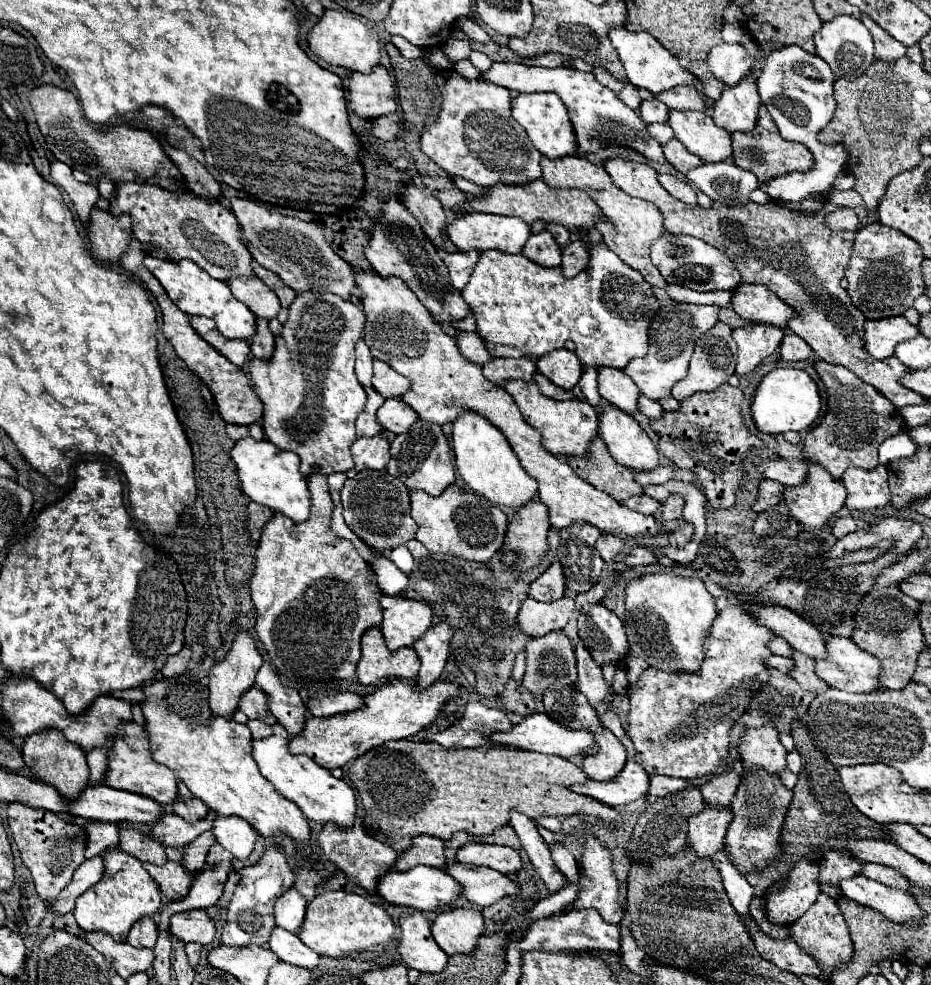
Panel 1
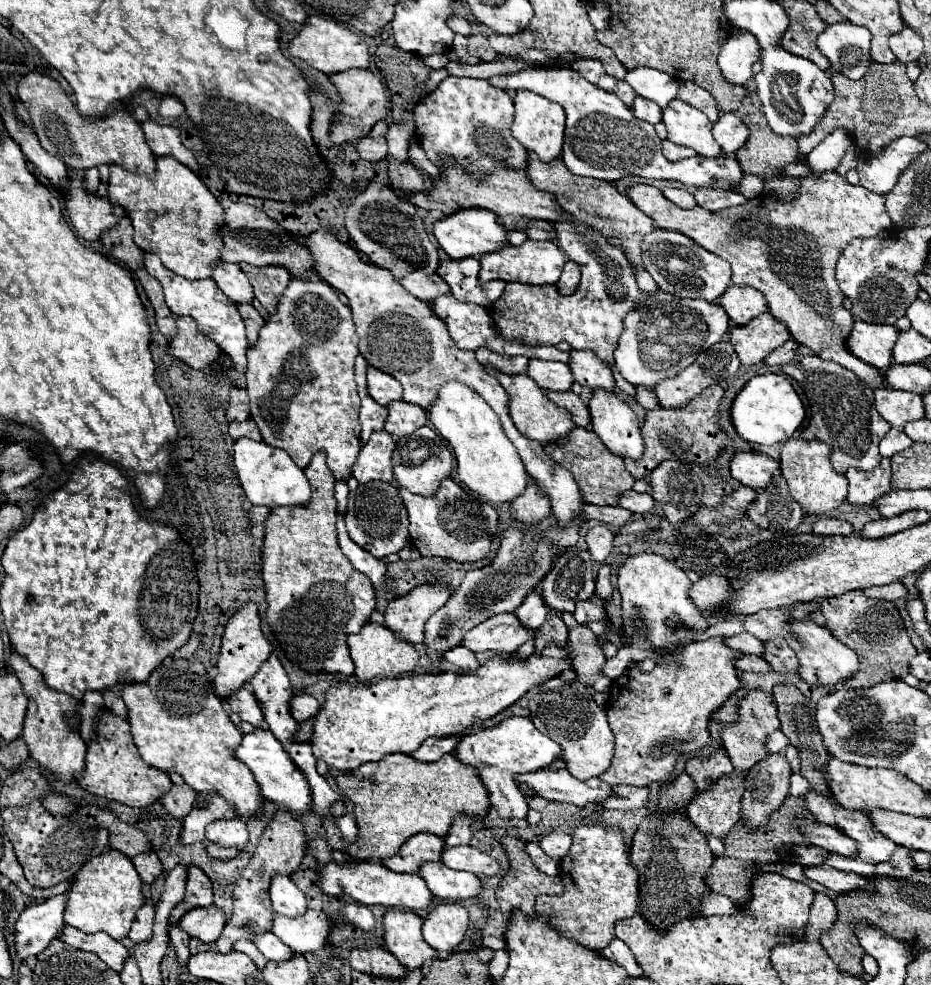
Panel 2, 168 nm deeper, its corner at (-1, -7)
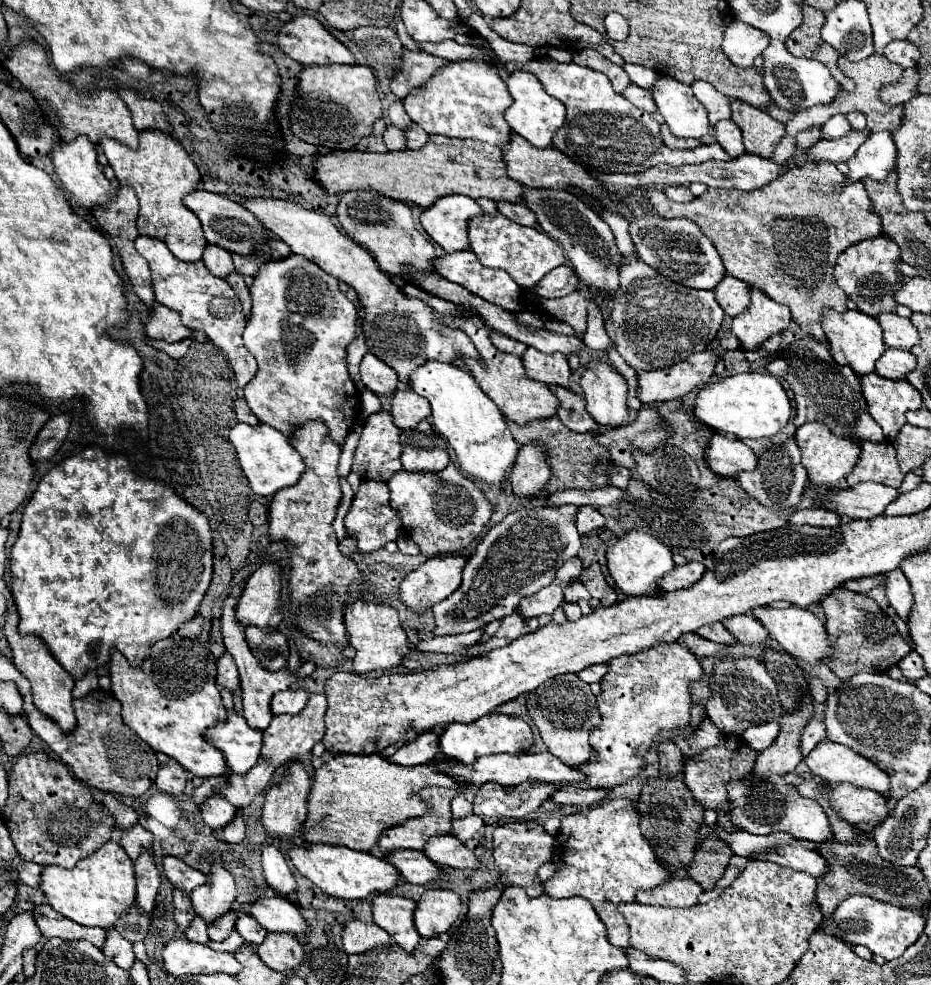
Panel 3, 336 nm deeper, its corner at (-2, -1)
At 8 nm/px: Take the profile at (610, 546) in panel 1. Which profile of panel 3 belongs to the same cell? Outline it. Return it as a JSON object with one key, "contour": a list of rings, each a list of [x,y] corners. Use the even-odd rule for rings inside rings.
{"contour":[[[581,506],[575,514],[575,526],[581,534],[599,530],[599,528],[603,528],[603,524],[605,524],[603,514],[599,514],[597,508],[593,508],[593,506]]]}

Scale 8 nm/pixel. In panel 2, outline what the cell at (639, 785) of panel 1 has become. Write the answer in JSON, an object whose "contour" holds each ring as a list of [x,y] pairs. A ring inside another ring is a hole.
{"contour":[[[540,770],[534,774],[522,774],[522,778],[514,778],[516,784],[526,782],[534,792],[546,800],[568,802],[574,806],[588,806],[596,802],[604,802],[614,796],[614,788],[600,778],[590,778],[586,782],[574,778],[568,770]]]}

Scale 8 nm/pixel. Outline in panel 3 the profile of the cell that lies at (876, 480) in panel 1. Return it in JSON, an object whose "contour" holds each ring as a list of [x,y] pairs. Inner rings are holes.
{"contour":[[[887,440],[865,442],[857,466],[845,478],[847,484],[855,486],[859,482],[877,482],[877,484],[899,488],[903,482],[903,474],[895,454],[897,454],[895,446]]]}

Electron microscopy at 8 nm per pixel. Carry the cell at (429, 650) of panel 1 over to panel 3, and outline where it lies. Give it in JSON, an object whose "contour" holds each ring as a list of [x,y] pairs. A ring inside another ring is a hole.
{"contour":[[[531,506],[521,508],[497,526],[493,526],[477,546],[463,570],[461,586],[443,602],[433,606],[437,620],[435,636],[461,634],[463,630],[477,630],[485,624],[513,614],[521,596],[531,596],[539,588],[553,582],[559,558],[563,562],[577,556],[581,536],[575,528],[577,506]]]}

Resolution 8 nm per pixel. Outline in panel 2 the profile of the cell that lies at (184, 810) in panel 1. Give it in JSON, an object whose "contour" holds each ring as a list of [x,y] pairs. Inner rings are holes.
{"contour":[[[172,784],[170,792],[164,794],[164,798],[160,802],[164,804],[164,808],[168,810],[170,816],[182,820],[194,808],[194,800],[196,800],[196,794],[194,794],[194,790],[190,790],[190,786],[186,786],[186,784],[176,786],[176,784]]]}

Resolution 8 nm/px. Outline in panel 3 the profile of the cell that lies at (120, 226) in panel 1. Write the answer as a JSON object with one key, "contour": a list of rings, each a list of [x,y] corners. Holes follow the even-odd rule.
{"contour":[[[77,136],[71,142],[59,142],[53,146],[51,152],[53,164],[55,164],[55,172],[63,184],[63,188],[67,192],[71,192],[85,208],[93,208],[99,204],[107,204],[113,200],[115,196],[115,188],[109,184],[109,180],[103,176],[103,172],[99,170],[99,162],[97,162],[97,146],[89,140],[89,136]]]}

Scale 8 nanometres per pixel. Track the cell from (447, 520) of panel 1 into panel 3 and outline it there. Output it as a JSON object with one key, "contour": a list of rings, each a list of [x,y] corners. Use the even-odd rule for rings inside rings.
{"contour":[[[455,464],[441,472],[395,472],[387,482],[391,490],[391,508],[397,510],[405,534],[421,548],[427,558],[437,554],[459,554],[479,538],[491,518],[493,506],[485,494]]]}

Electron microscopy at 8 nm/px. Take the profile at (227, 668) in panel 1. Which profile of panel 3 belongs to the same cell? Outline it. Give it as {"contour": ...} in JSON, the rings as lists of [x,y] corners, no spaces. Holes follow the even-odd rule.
{"contour":[[[265,562],[249,576],[243,596],[237,604],[237,616],[245,626],[257,624],[259,628],[277,630],[277,626],[281,622],[279,606],[281,606],[281,566],[275,562]]]}

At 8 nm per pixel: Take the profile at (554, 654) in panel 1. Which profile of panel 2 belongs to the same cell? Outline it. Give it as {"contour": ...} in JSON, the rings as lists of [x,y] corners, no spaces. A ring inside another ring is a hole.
{"contour":[[[550,616],[542,626],[542,638],[538,638],[536,642],[536,652],[540,652],[546,644],[558,644],[558,646],[566,646],[568,644],[568,628],[564,626],[560,616]]]}

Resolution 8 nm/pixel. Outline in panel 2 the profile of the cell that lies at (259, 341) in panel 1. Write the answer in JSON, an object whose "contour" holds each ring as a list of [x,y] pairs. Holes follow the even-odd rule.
{"contour":[[[238,304],[238,310],[246,322],[246,336],[250,346],[254,346],[254,342],[258,342],[258,332],[264,326],[264,318],[258,314],[258,310],[252,304]]]}

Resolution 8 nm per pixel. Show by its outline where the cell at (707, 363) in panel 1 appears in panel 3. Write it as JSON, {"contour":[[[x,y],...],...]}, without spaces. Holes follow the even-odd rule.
{"contour":[[[725,330],[723,336],[721,336],[721,342],[719,342],[719,348],[717,350],[711,350],[711,352],[697,352],[697,354],[691,354],[687,360],[683,362],[677,362],[669,368],[663,368],[663,370],[651,370],[651,372],[645,372],[645,370],[639,370],[637,372],[637,398],[643,402],[643,404],[655,404],[655,402],[667,402],[667,400],[673,400],[673,398],[681,398],[685,394],[689,394],[691,390],[703,386],[709,382],[709,378],[713,376],[715,372],[715,362],[717,358],[721,358],[725,352],[733,352],[733,350],[739,350],[741,342],[739,338],[731,332],[731,330]]]}

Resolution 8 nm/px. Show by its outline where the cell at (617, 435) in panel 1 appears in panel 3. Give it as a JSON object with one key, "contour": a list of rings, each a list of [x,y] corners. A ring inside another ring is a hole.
{"contour":[[[591,360],[581,374],[581,388],[597,424],[613,428],[627,424],[627,382],[613,364]]]}

